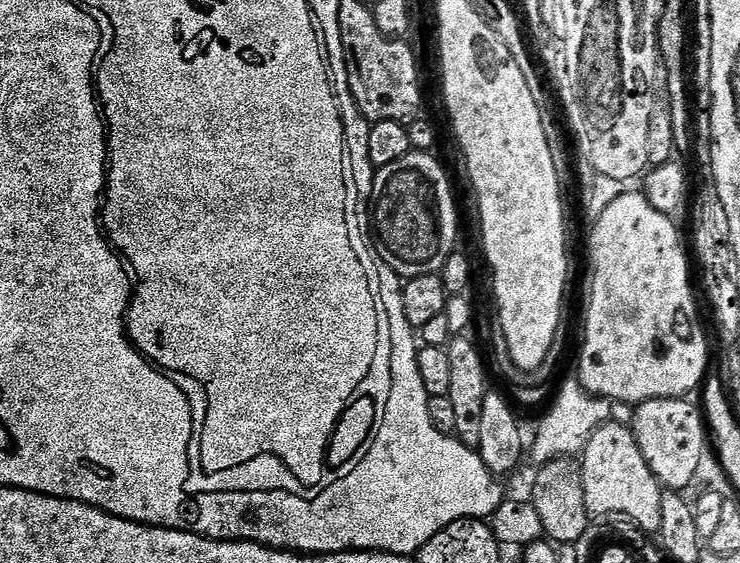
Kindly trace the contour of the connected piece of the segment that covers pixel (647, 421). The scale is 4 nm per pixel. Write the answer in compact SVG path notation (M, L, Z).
M688 398L648 400L645 404L635 405L633 412L636 413L630 419L630 427L642 450L642 458L646 458L650 470L665 489L685 490L690 487L704 464L704 455L710 452L706 417L690 401Z

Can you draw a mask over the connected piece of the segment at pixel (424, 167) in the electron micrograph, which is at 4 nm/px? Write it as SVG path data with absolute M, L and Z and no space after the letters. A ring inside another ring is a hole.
M410 151L406 158L390 162L390 166L375 169L373 178L371 223L374 225L374 239L377 250L401 278L422 274L443 273L446 262L457 251L456 235L460 232L460 216L456 213L456 196L448 181L448 172L434 158L431 151Z

